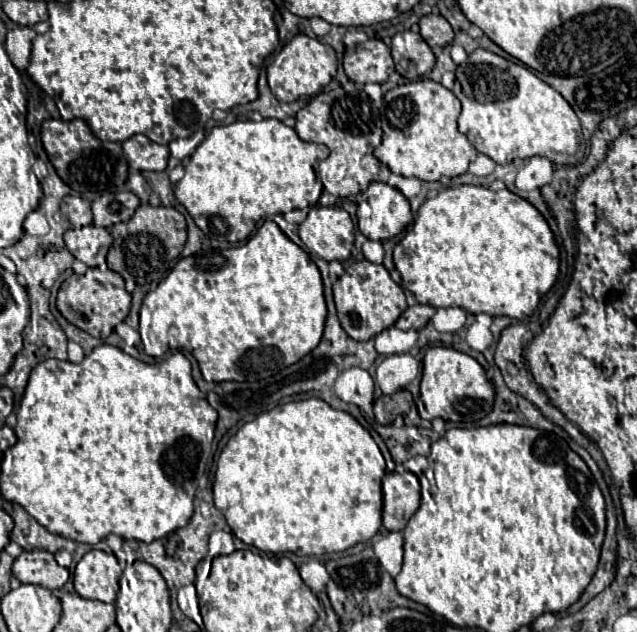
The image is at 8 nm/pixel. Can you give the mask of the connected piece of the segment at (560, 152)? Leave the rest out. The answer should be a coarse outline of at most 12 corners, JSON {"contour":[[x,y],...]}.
{"contour":[[487,49],[457,67],[459,131],[495,163],[585,155],[571,105]]}

